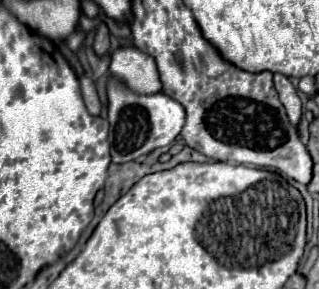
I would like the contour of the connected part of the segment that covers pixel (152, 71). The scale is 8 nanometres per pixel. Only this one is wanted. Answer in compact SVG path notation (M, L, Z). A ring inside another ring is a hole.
M120 47L112 53L110 73L130 85L134 93L160 93L162 81L158 77L156 61L136 47Z

